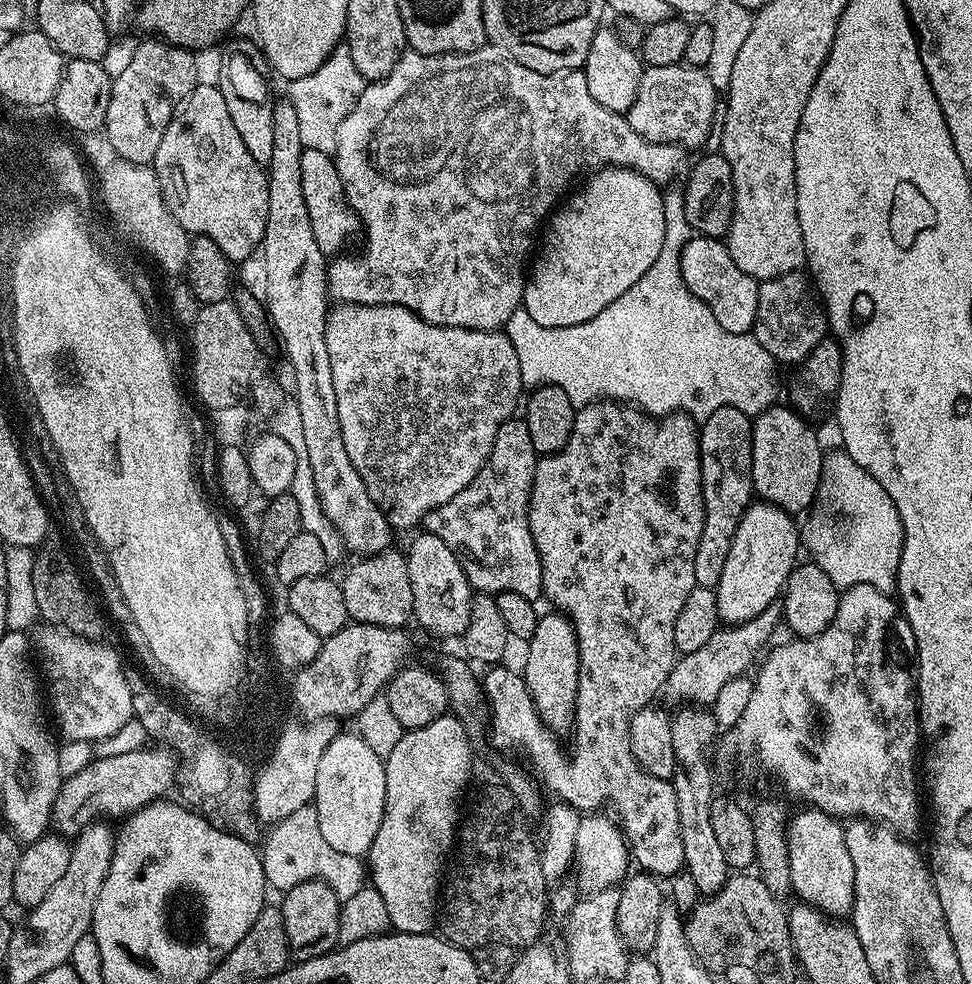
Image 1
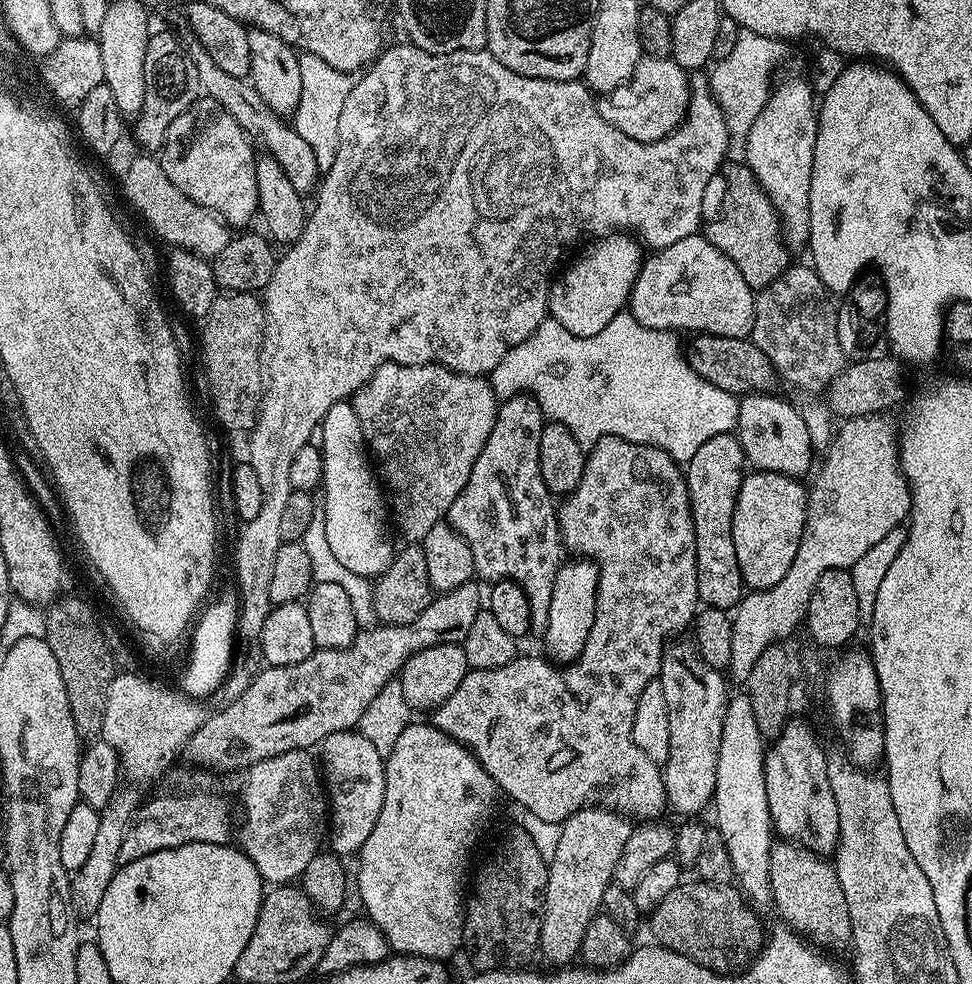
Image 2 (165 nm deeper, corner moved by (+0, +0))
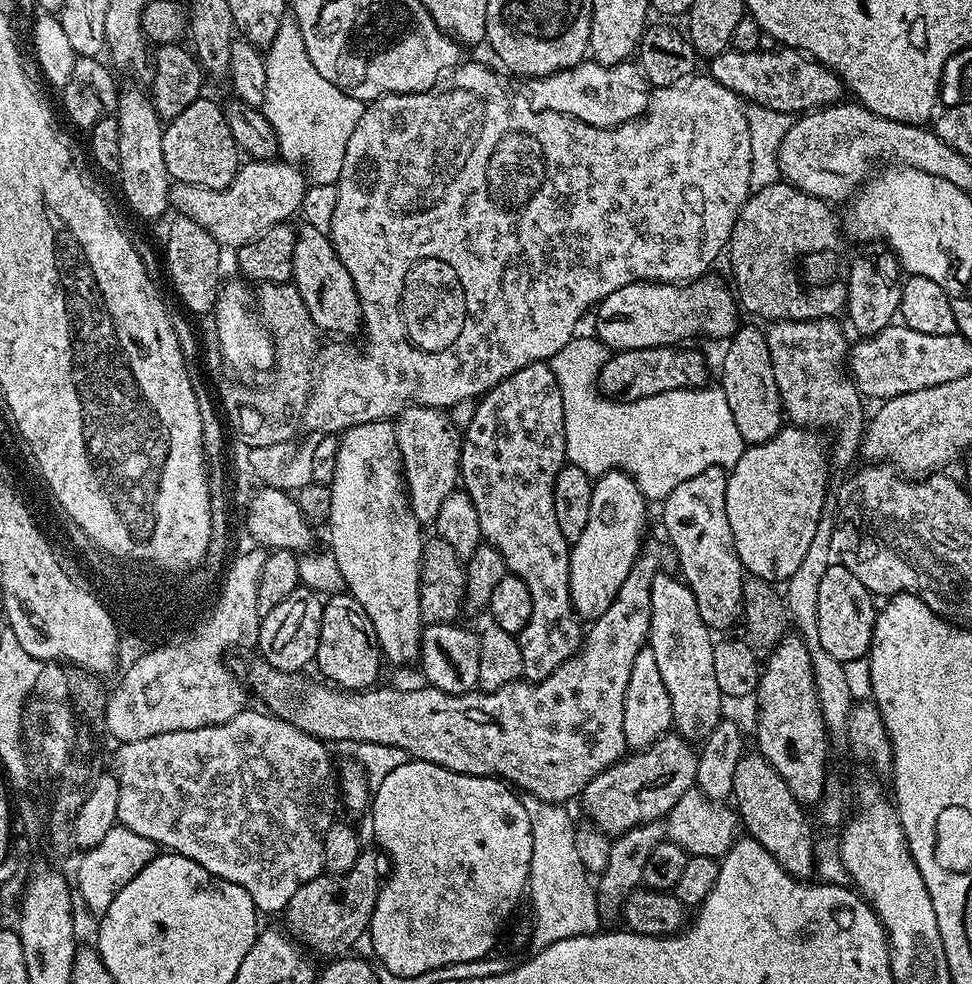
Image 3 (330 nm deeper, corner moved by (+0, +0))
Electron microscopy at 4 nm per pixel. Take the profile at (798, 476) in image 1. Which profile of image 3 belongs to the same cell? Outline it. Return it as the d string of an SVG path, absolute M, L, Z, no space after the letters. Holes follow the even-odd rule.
M748 324L737 327L727 341L724 361L720 364L719 387L726 394L734 426L742 434L745 445L761 444L779 432L786 417L782 411L778 382L774 382L774 366L770 362L768 338L763 327Z

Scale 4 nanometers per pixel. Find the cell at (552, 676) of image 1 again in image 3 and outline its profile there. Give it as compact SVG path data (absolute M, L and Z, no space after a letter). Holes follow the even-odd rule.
M613 470L605 476L595 477L590 498L590 518L586 521L586 530L582 530L582 538L570 545L570 598L572 608L577 617L584 622L595 622L599 616L610 610L610 602L622 590L622 582L630 574L636 564L636 557L641 555L640 539L644 536L644 507L646 501L638 486L627 472Z

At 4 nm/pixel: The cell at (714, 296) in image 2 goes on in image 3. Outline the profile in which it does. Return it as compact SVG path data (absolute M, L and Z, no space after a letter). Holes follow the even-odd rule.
M708 274L686 284L652 284L649 280L640 280L636 284L622 286L622 290L614 290L614 294L600 301L595 309L595 339L599 340L605 348L617 352L643 348L667 348L691 341L688 340L691 336L709 336L712 340L727 341L738 327L738 321L736 321L738 301L733 289L727 283L725 284L715 280L712 274Z

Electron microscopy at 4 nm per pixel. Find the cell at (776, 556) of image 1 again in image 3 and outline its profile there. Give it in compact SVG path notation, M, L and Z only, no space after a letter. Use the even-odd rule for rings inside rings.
M799 426L781 427L774 438L745 447L742 458L738 458L736 465L728 472L726 518L730 518L736 553L747 575L769 582L787 582L794 570L802 566L802 558L806 558L806 550L810 550L810 542L814 542L814 534L818 530L824 497L830 490L829 458L825 437L819 431Z

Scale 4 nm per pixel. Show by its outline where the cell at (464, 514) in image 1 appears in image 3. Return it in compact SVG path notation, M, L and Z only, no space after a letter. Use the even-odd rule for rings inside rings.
M541 362L526 366L522 370L510 374L510 378L498 382L489 392L479 397L476 406L477 408L472 412L472 417L468 420L468 429L463 429L462 432L462 443L460 445L460 480L462 481L462 488L463 491L468 493L474 510L478 510L478 526L480 527L481 537L487 544L494 546L498 550L498 554L504 559L504 564L508 568L509 573L522 578L522 582L526 582L526 590L530 590L532 617L530 622L526 622L526 626L520 631L518 637L520 649L522 650L523 679L528 682L545 680L550 678L550 674L554 674L554 670L558 670L558 666L562 666L562 662L566 662L570 657L575 656L579 652L582 643L582 628L580 632L582 624L576 615L576 611L572 608L572 599L570 598L570 558L568 557L570 545L566 538L562 538L562 530L558 530L558 518L554 518L554 494L552 493L554 490L554 478L558 474L558 470L564 467L566 463L564 454L566 450L566 434L564 433L562 390L558 390L558 378L554 378L551 363Z

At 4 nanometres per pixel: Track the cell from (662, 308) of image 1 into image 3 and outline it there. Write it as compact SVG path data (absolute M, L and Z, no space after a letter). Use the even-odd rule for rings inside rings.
M577 335L550 361L554 378L558 378L558 390L562 390L567 463L578 466L578 470L593 478L605 476L613 470L627 472L645 501L662 502L678 482L686 482L686 478L694 478L694 474L702 474L702 470L707 468L731 470L738 458L742 458L746 445L742 434L738 434L738 426L734 426L734 414L730 414L724 391L679 388L641 400L609 400L607 396L598 394L596 387L610 352L599 340L588 336Z

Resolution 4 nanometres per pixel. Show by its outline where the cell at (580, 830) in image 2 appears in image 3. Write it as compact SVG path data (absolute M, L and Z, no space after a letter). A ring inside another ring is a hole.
M679 734L659 736L648 748L633 751L617 764L602 770L602 774L598 774L584 787L582 801L584 800L584 812L588 815L585 817L612 838L621 836L626 830L639 824L663 821L674 806L674 802L678 802L678 798L686 794L686 790L696 787L697 774L697 749Z

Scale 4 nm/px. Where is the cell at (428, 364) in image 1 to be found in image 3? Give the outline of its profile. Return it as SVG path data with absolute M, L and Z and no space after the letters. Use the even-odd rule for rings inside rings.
M438 408L404 409L395 417L396 437L400 451L400 463L404 483L408 490L408 501L417 522L431 525L438 518L438 510L444 499L457 491L460 480L461 433L448 421L449 413Z

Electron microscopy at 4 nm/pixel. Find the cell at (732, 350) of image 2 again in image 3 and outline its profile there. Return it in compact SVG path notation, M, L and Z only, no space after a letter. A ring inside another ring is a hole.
M692 346L643 348L642 350L613 351L602 366L598 388L609 400L641 400L679 388L703 389L708 380L708 364Z

